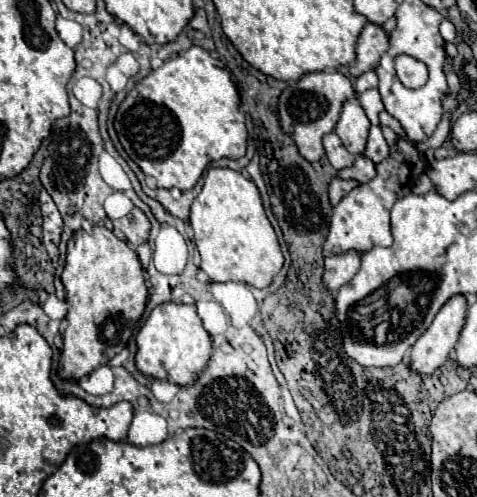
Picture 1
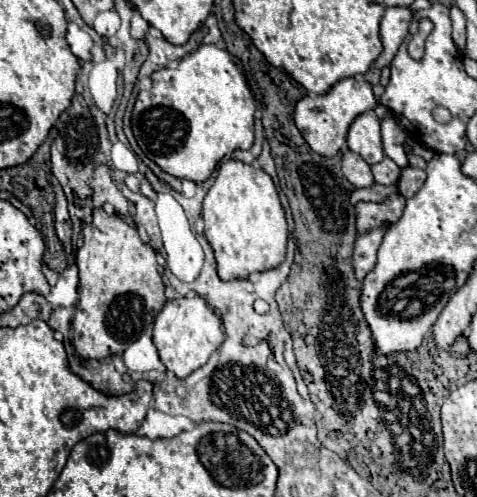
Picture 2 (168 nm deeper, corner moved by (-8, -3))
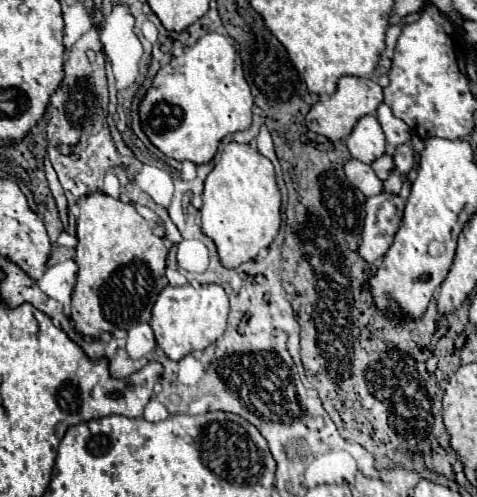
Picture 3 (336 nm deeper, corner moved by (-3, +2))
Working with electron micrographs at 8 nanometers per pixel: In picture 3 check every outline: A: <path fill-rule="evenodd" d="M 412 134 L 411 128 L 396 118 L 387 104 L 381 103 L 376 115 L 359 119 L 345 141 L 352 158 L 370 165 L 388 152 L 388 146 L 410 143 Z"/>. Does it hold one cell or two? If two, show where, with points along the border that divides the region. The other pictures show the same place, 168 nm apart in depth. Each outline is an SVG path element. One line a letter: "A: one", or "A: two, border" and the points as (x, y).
A: two, border (376, 115), (376, 120), (384, 134), (387, 146)

